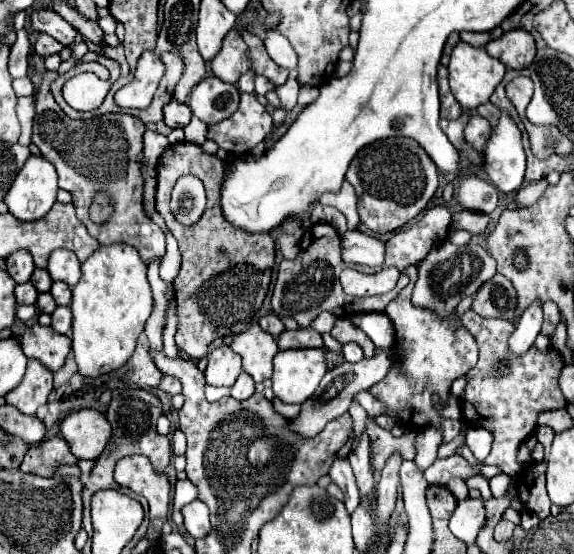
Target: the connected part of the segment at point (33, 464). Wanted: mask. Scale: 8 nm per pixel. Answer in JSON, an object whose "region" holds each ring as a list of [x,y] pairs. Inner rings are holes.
{"region":[[[55,436],[51,440],[29,446],[19,468],[25,474],[53,476],[53,470],[59,464],[77,464],[77,458],[71,454],[65,440],[61,436]]]}

